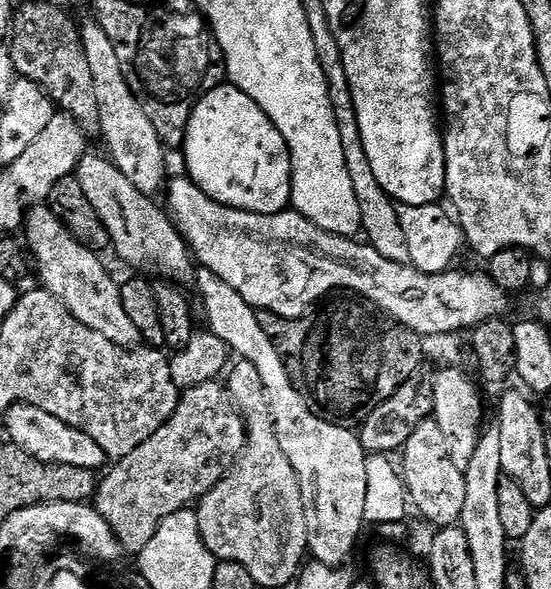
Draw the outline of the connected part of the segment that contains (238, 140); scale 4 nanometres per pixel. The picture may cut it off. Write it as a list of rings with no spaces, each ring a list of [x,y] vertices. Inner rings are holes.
[[[225,83],[210,91],[201,101],[196,102],[194,111],[187,118],[188,131],[184,135],[182,151],[186,155],[188,176],[210,199],[231,209],[250,211],[258,215],[283,213],[292,200],[292,160],[282,139],[282,131],[238,86]]]

